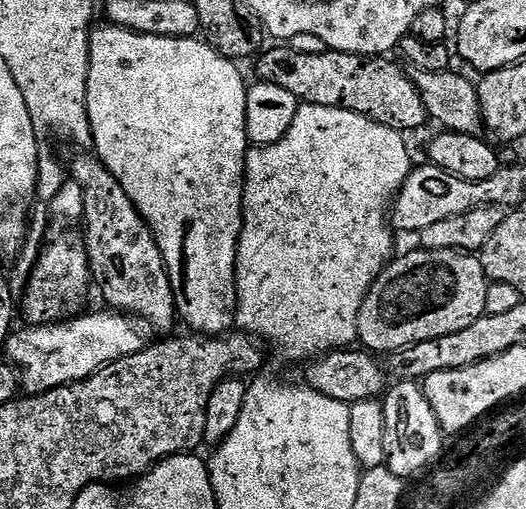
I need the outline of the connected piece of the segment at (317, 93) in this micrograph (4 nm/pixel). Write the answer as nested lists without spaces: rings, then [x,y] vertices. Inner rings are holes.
[[[286,45],[274,48],[278,49],[268,49],[259,58],[257,78],[291,92],[301,104],[340,107],[399,131],[418,129],[422,124],[427,124],[424,99],[420,97],[420,91],[414,86],[409,72],[397,60],[390,61],[394,59],[385,56],[357,57],[351,53],[333,51],[304,54]]]

